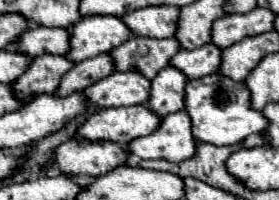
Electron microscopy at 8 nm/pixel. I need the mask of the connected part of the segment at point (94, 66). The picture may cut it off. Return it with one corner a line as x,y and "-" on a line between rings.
100,54
94,58
82,60
64,74
64,78
60,80
60,86
54,94
60,98
66,98
68,94
84,90
92,82
96,82
112,72
114,72
114,66
112,66
112,58
108,54

